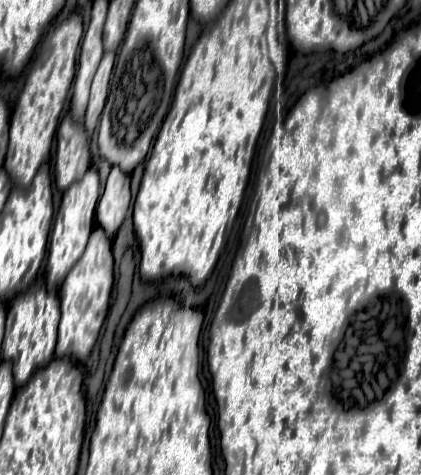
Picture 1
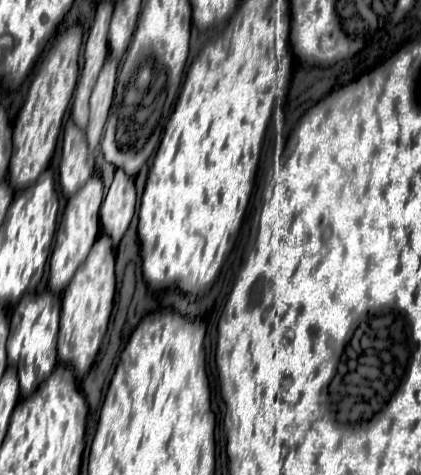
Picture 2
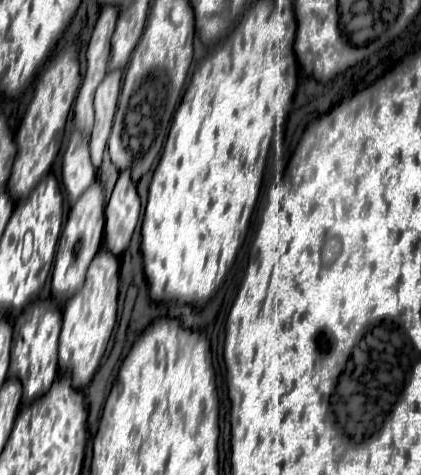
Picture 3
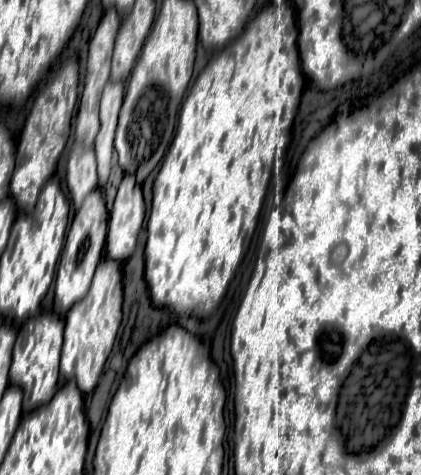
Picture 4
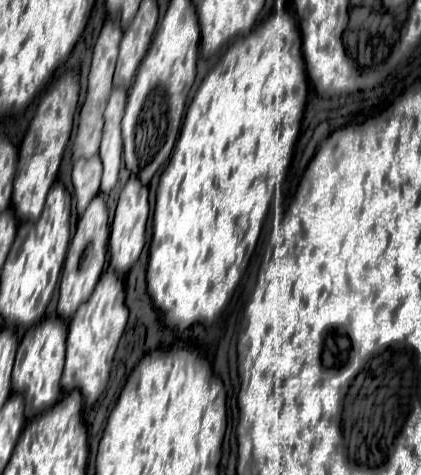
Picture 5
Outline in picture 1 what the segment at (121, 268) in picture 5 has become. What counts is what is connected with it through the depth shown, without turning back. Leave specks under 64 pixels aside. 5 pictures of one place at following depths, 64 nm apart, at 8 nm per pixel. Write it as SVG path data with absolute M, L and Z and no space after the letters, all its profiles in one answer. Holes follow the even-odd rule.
M112 166L104 192L96 206L96 220L98 226L108 232L110 238L114 238L118 226L124 220L124 214L130 204L130 178L120 168Z

